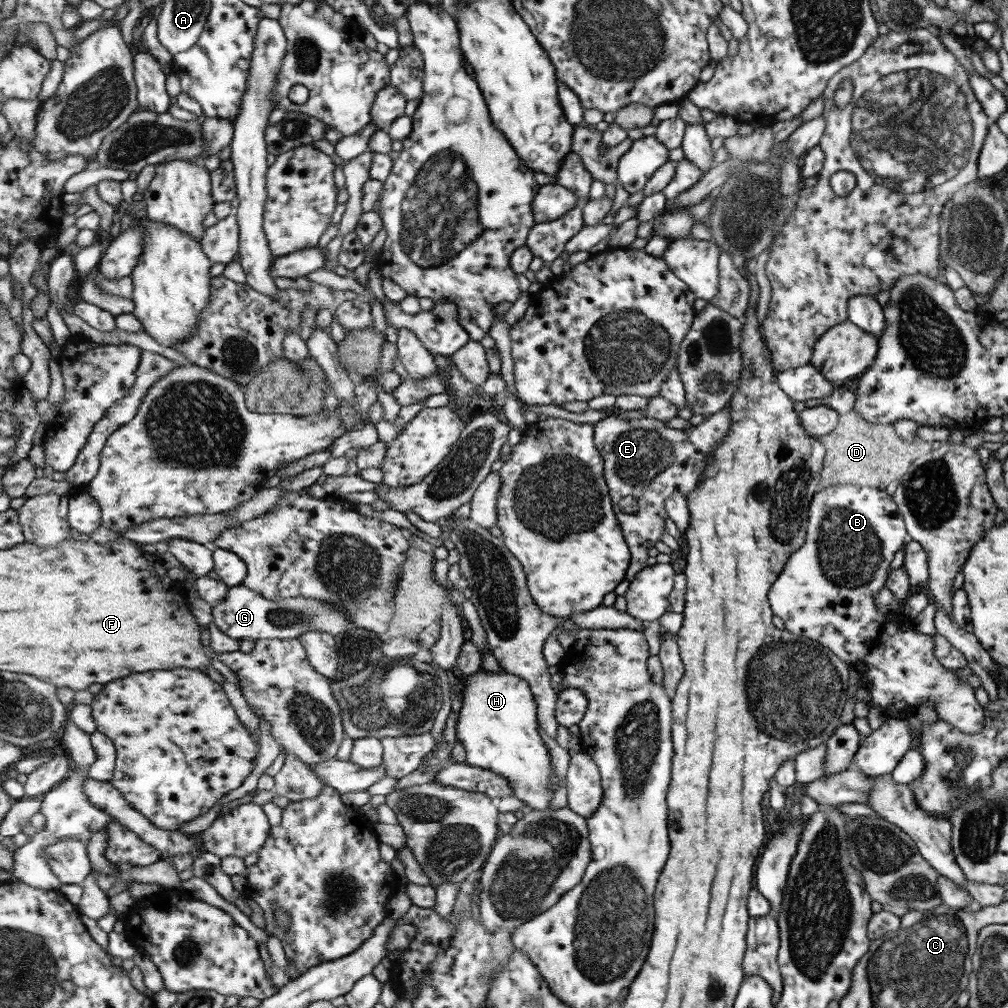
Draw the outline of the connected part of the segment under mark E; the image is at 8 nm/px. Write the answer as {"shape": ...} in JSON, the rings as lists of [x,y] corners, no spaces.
{"shape":[[[728,404],[721,410],[706,416],[702,423],[684,429],[669,428],[664,425],[664,421],[645,416],[629,421],[611,415],[595,424],[596,445],[604,458],[605,481],[608,483],[617,519],[624,528],[629,547],[632,548],[632,564],[628,568],[627,581],[635,580],[636,574],[646,566],[647,549],[653,547],[656,542],[661,542],[661,537],[665,534],[664,520],[667,517],[665,502],[673,494],[687,496],[700,488],[706,460],[718,442],[726,437],[724,434],[728,431],[729,425],[731,422]]]}

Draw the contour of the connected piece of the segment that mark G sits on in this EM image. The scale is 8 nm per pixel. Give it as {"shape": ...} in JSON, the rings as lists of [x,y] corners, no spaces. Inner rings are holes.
{"shape":[[[239,585],[231,587],[227,596],[217,606],[211,607],[211,616],[213,624],[221,632],[240,640],[247,638],[252,640],[299,639],[302,634],[311,631],[325,631],[333,636],[339,636],[354,627],[354,624],[347,614],[338,613],[337,608],[332,608],[333,606],[333,603],[309,597],[293,597],[274,601],[253,592],[248,586]]]}

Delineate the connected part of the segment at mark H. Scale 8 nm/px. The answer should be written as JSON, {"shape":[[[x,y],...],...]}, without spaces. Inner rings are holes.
{"shape":[[[503,669],[498,673],[487,670],[479,671],[477,674],[465,676],[465,679],[464,702],[458,712],[455,728],[457,737],[462,740],[466,748],[467,764],[502,774],[507,778],[508,783],[512,784],[514,796],[524,800],[529,808],[548,809],[555,791],[552,790],[554,768],[551,765],[549,750],[539,736],[538,704],[530,682]]]}

